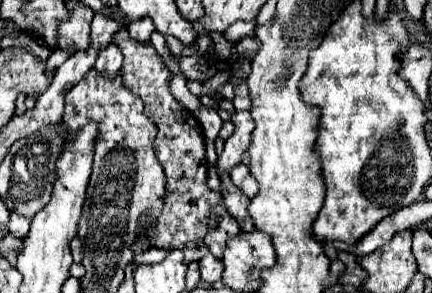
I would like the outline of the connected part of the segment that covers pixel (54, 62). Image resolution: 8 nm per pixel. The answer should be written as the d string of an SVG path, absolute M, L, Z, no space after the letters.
M55 49L51 55L49 55L49 59L47 59L47 67L49 69L57 69L65 59L69 59L71 57L71 51L63 51L63 49Z

